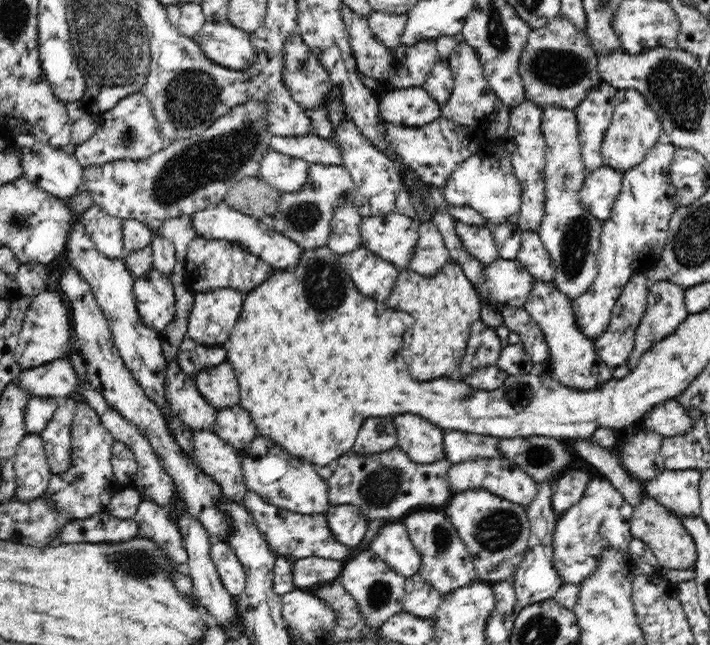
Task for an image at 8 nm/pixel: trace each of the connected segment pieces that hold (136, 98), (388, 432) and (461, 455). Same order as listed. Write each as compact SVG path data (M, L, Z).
M141 91L119 100L102 116L102 124L98 130L82 144L73 148L73 155L83 166L100 166L114 160L144 160L156 152L160 152L170 142L160 135L156 117L152 113L152 105Z
M393 417L367 418L358 431L351 451L360 455L376 454L397 446L397 430Z
M444 430L442 446L451 465L500 456L498 437Z

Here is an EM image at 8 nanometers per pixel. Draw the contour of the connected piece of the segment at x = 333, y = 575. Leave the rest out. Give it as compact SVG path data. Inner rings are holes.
M318 557L296 559L292 564L295 588L311 592L336 581L344 566L343 561Z

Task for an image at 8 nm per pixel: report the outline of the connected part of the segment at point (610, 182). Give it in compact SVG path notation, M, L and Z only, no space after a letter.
M600 166L585 177L579 200L597 220L606 221L612 206L620 195L623 184L623 172L609 166Z

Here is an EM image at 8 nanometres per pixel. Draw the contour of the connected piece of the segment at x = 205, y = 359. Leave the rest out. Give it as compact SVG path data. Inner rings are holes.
M186 337L180 343L174 359L186 376L194 378L198 372L205 368L226 361L227 350L225 345L222 344L220 346L206 346Z

